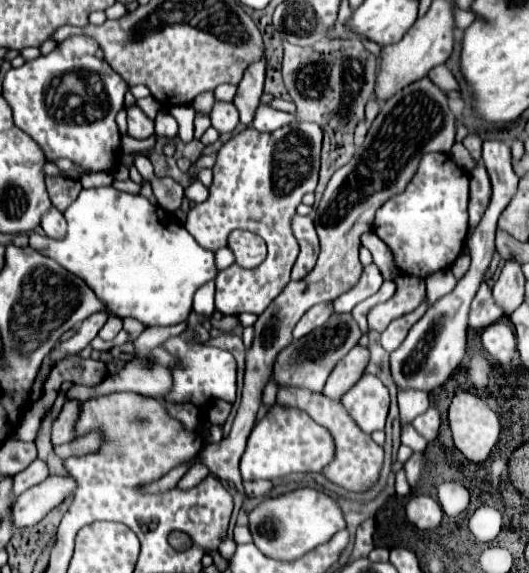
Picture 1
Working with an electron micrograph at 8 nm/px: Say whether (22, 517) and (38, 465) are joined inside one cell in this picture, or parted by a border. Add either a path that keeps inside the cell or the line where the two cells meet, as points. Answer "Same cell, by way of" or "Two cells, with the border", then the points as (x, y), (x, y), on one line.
Two cells, with the border (16, 496), (21, 495), (27, 489), (33, 488), (33, 485), (41, 484), (50, 474)

